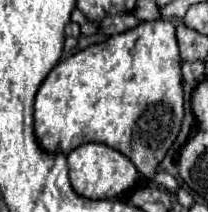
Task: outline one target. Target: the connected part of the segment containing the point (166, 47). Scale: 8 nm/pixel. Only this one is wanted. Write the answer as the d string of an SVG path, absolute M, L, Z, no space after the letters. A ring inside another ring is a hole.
M169 20L141 22L141 24L139 24L137 28L133 28L133 30L127 30L127 32L123 32L123 34L115 34L115 36L111 36L109 40L105 40L105 42L101 42L101 44L93 44L93 46L89 46L89 48L73 54L73 56L69 56L67 60L59 62L59 64L47 74L47 78L43 80L43 84L41 84L39 90L37 90L37 96L35 96L35 114L33 114L33 120L35 120L35 138L37 138L37 142L41 144L41 148L45 148L45 152L55 154L57 148L59 148L61 154L65 154L65 156L67 156L75 146L79 146L79 144L87 144L87 142L107 144L107 146L123 152L123 154L137 166L137 170L139 170L141 174L147 174L147 178L157 180L159 186L175 192L177 180L175 180L171 174L165 174L165 172L161 172L161 174L157 176L157 166L159 166L159 162L163 160L163 156L167 154L169 146L175 142L175 138L177 138L177 134L179 134L179 130L181 130L181 120L183 120L183 86L181 86L181 70L179 70L179 64L181 64L181 60L179 60L179 48L177 48L177 38L175 38L175 26L173 26L173 22L169 22Z

